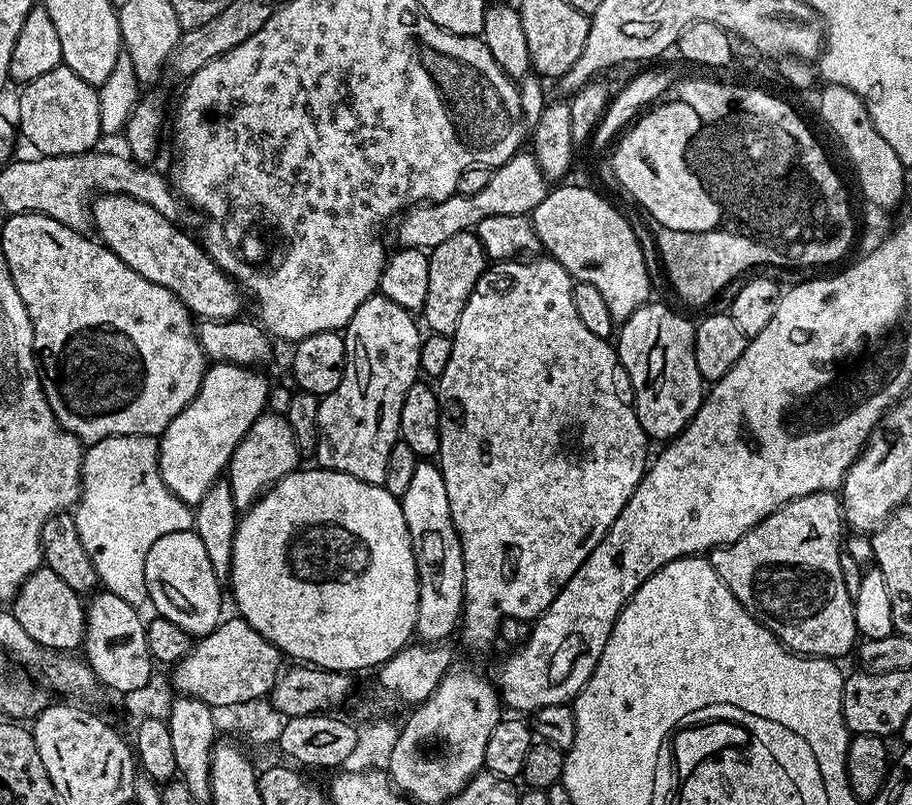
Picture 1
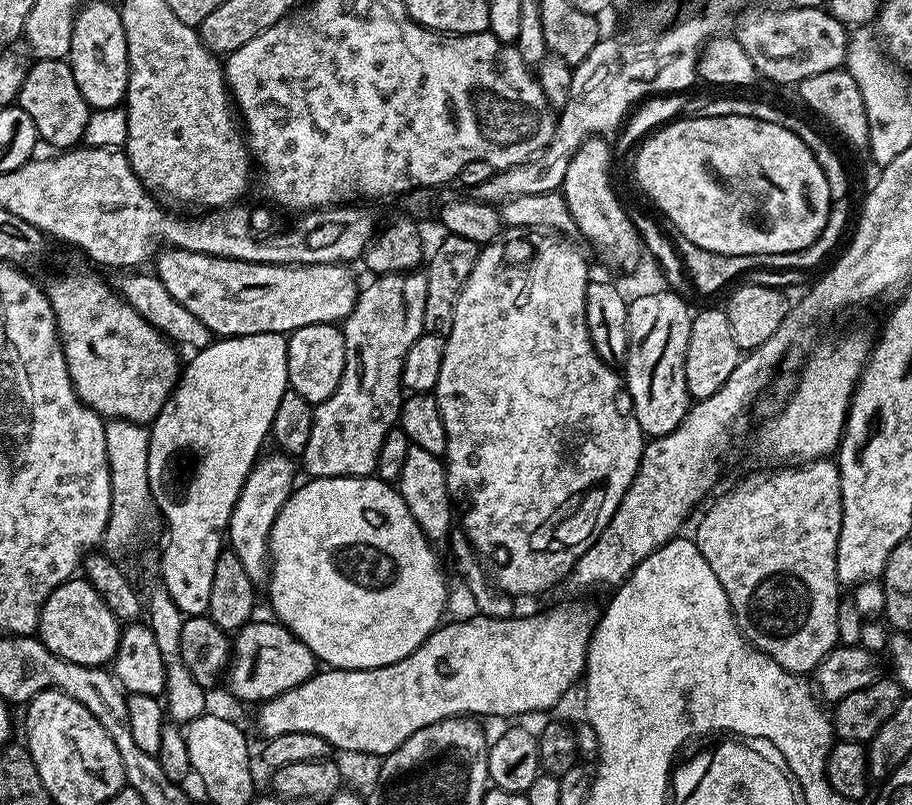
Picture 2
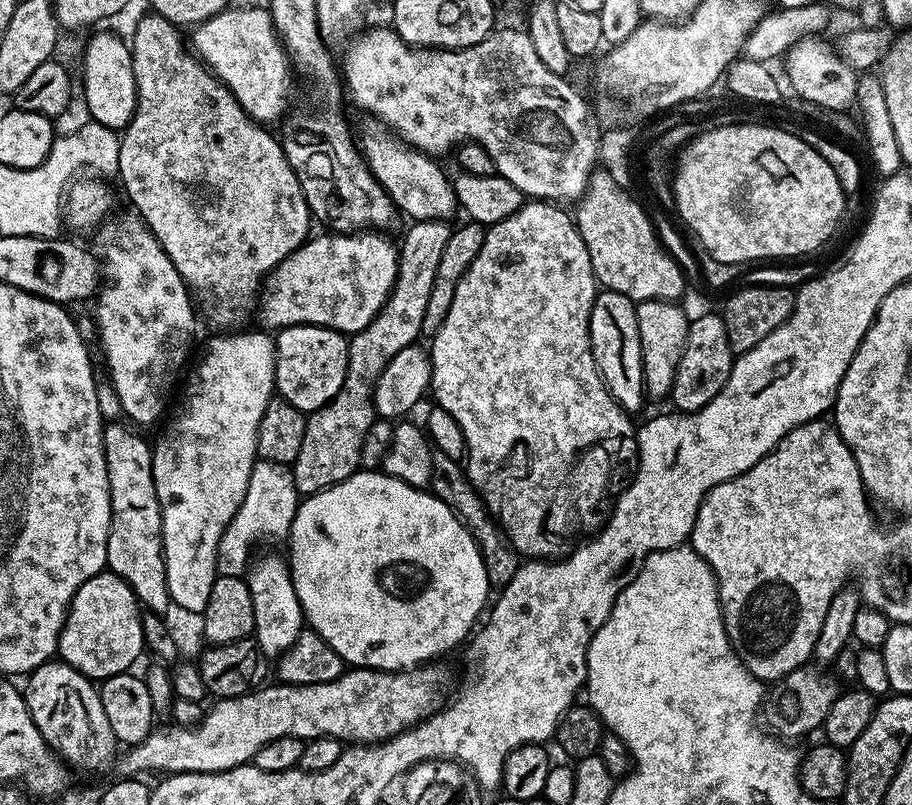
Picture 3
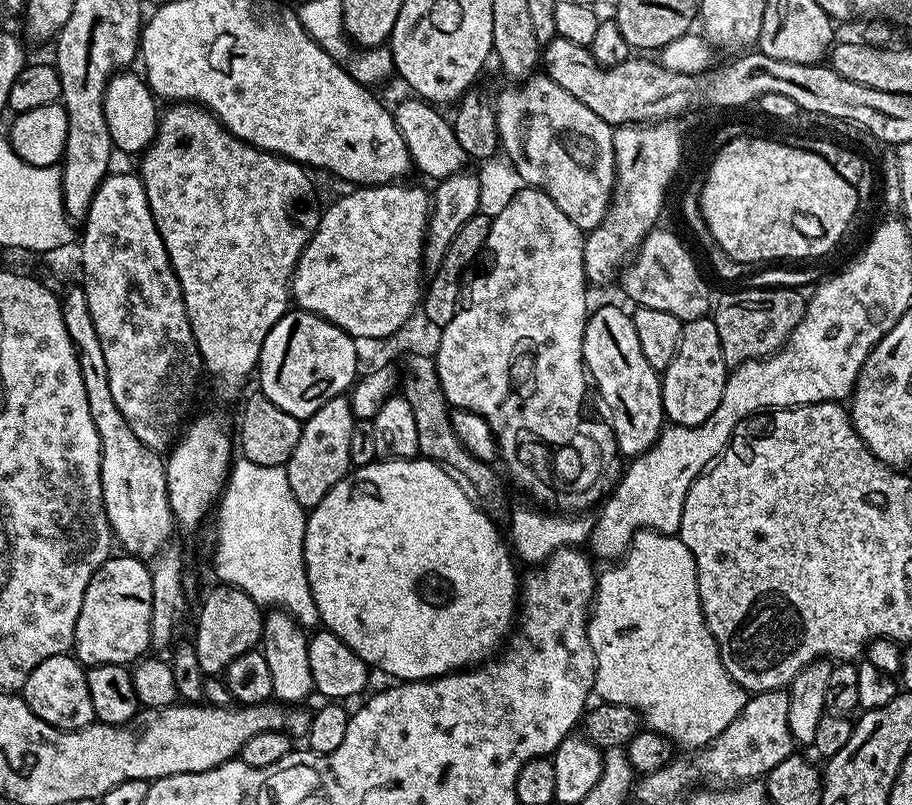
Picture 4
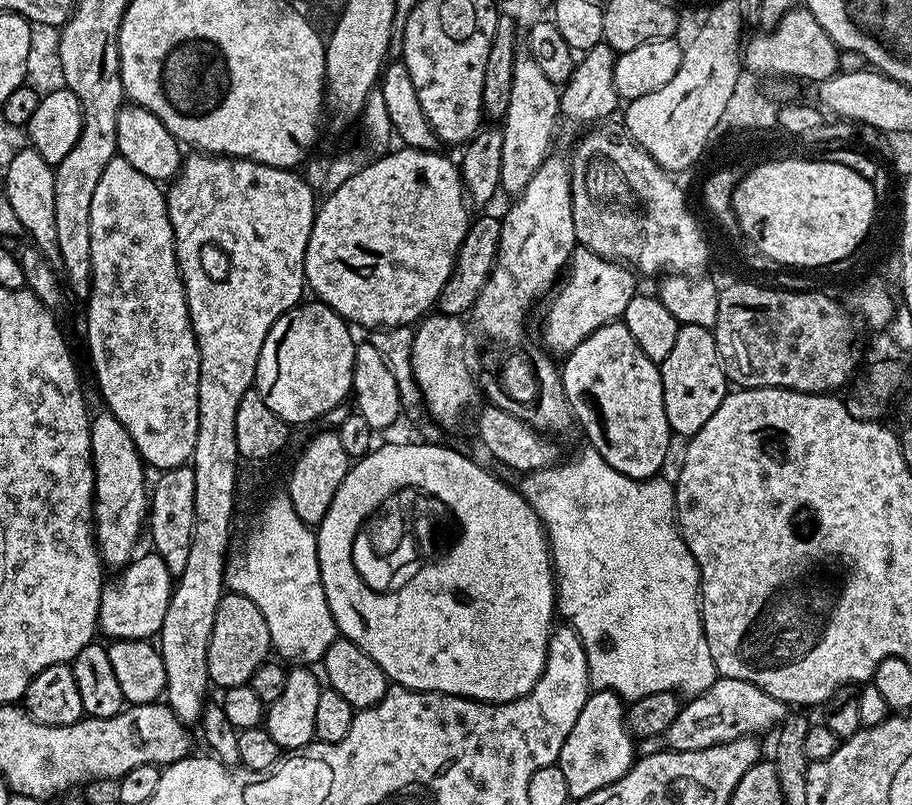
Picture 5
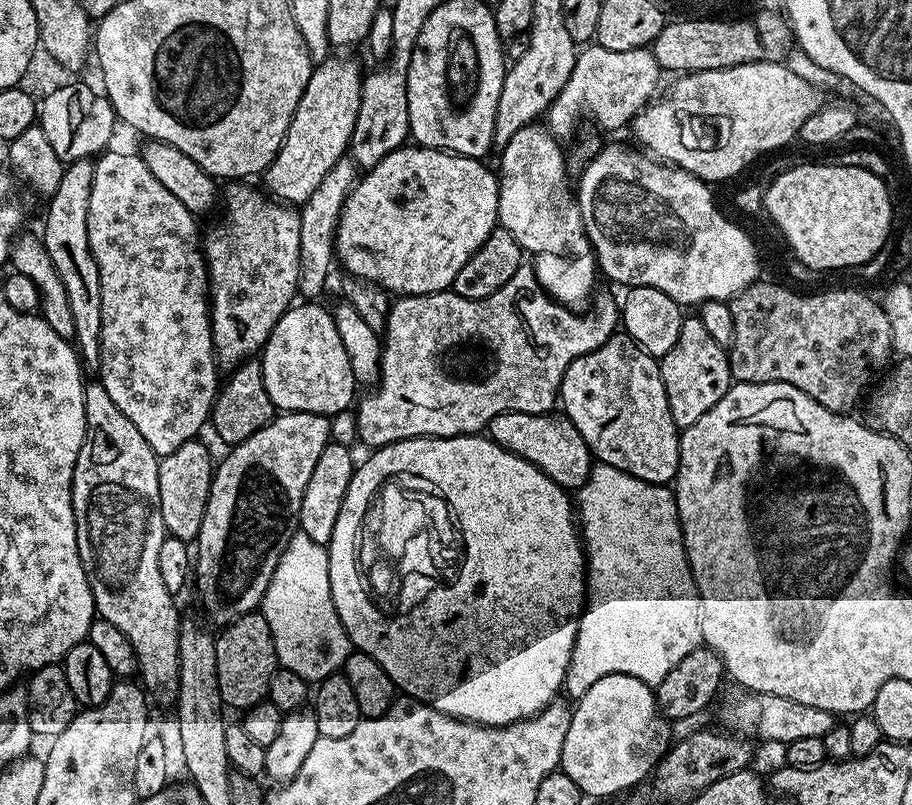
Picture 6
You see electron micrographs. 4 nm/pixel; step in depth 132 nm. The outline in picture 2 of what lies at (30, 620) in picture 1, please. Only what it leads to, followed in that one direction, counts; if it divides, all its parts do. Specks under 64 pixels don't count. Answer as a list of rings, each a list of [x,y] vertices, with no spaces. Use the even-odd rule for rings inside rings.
[[[73,578],[59,584],[40,611],[38,639],[58,658],[66,662],[78,662],[78,666],[98,668],[115,661],[118,642],[122,631],[121,621],[106,606],[106,602],[94,590],[89,580]]]

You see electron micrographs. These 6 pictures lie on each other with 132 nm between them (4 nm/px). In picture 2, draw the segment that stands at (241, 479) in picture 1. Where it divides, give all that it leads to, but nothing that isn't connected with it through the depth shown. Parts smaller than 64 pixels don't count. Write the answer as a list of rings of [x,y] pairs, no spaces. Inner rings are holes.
[[[272,450],[269,456],[261,455],[252,465],[250,474],[238,494],[238,502],[232,507],[226,540],[227,543],[228,540],[232,543],[229,544],[230,550],[236,555],[238,562],[242,562],[242,567],[246,569],[246,574],[250,574],[253,582],[263,581],[270,568],[270,530],[274,526],[274,518],[278,518],[282,506],[292,495],[297,483],[296,468],[292,464],[295,464],[293,457],[286,456],[279,450]]]

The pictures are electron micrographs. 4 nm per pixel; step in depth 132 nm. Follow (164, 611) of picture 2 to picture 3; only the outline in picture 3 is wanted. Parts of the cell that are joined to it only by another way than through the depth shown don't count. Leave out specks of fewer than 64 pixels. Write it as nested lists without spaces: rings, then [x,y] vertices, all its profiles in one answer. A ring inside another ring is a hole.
[[[110,422],[104,428],[104,453],[108,463],[112,507],[106,568],[127,582],[147,611],[162,614],[172,599],[166,582],[162,514],[152,477],[152,449],[149,441],[135,436],[131,427],[128,429],[122,425]]]

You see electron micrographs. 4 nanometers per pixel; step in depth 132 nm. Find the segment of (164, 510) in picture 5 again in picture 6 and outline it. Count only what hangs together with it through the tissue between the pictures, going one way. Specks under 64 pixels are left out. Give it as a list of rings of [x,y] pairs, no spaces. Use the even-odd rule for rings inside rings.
[[[203,439],[188,440],[174,454],[159,457],[158,498],[162,510],[162,522],[167,535],[185,542],[195,541],[200,532],[202,518],[206,514],[206,502],[212,485],[214,459],[203,444]]]

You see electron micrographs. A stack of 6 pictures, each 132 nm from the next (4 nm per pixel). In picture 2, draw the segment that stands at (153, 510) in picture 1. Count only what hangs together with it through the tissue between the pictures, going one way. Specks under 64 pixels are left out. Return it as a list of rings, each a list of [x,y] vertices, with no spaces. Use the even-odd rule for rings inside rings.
[[[113,417],[105,421],[104,433],[112,487],[112,505],[102,544],[109,553],[117,554],[116,552],[130,547],[135,542],[148,511],[153,511],[154,508],[152,491],[148,485],[149,429],[145,425]]]

